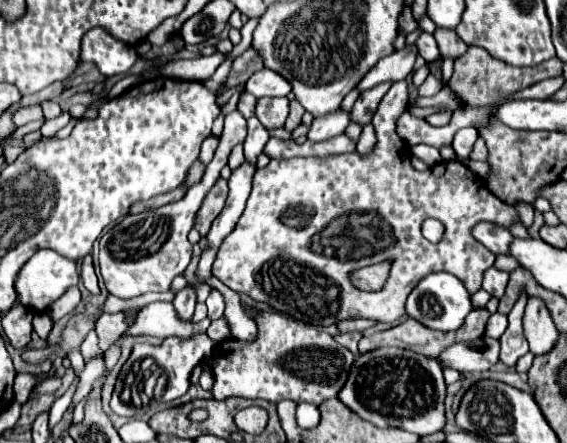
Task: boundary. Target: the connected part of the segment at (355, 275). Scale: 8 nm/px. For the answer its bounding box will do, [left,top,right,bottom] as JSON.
[351,260,391,290]

